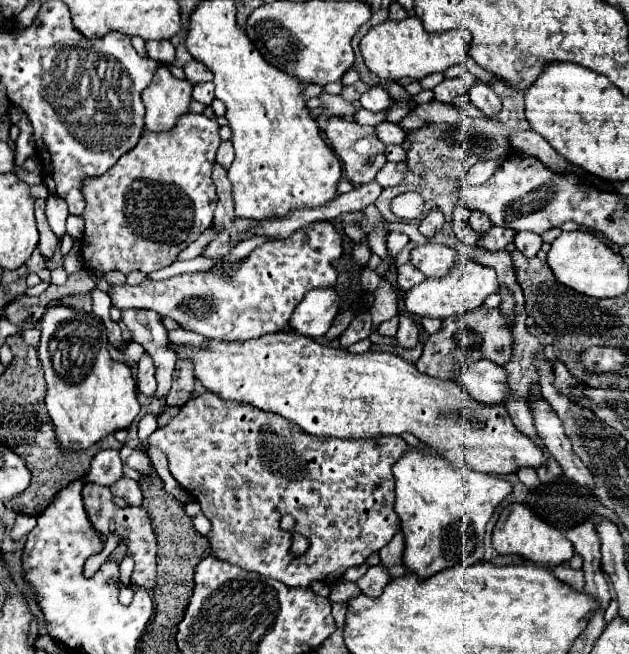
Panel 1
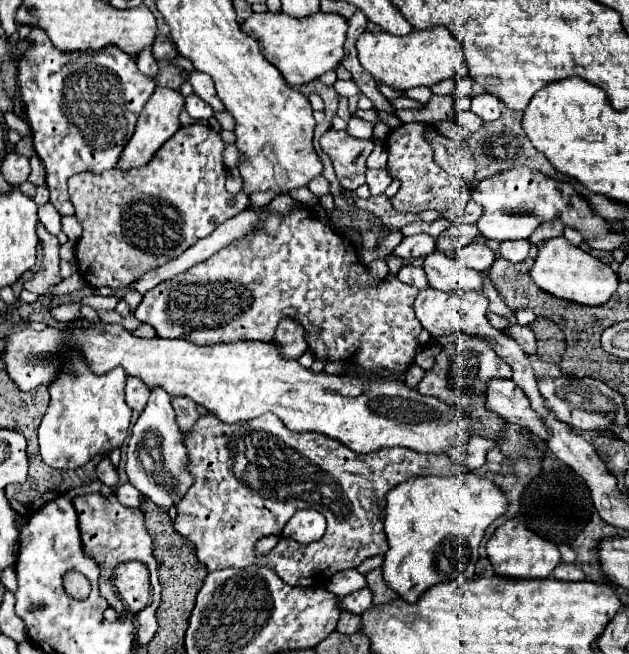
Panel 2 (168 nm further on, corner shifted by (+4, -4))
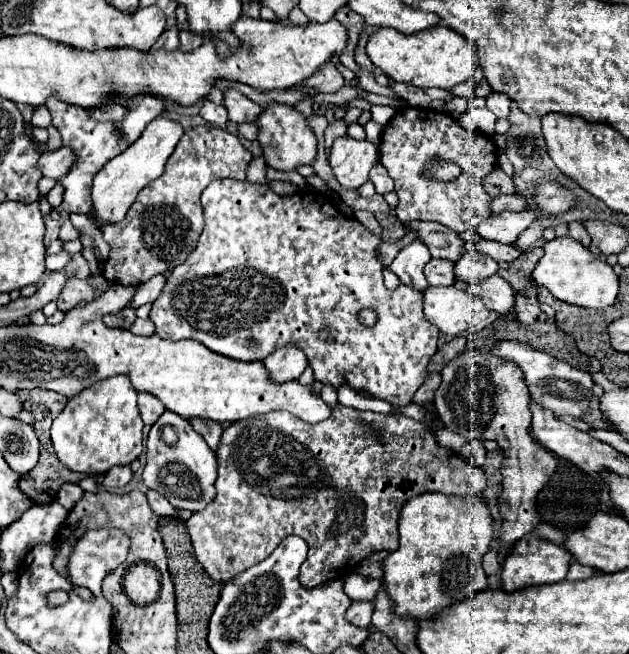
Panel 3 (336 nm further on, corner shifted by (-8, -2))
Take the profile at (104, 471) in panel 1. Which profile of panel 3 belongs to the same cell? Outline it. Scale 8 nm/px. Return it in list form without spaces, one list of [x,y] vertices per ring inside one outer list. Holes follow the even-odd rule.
[[[118,465],[118,467],[112,467],[104,475],[102,485],[104,487],[124,487],[130,479],[132,479],[132,469],[128,465]]]

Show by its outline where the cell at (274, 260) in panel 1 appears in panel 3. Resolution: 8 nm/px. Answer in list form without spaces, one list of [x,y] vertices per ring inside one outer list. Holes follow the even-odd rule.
[[[220,179],[220,181],[212,181],[204,191],[202,191],[202,207],[204,207],[204,217],[206,217],[206,225],[204,231],[200,235],[200,241],[196,245],[196,249],[188,255],[188,259],[178,265],[166,279],[166,285],[162,289],[162,293],[158,295],[158,299],[152,303],[152,311],[150,311],[150,319],[156,325],[156,333],[164,339],[172,339],[172,341],[180,341],[180,339],[196,339],[202,345],[206,345],[208,349],[238,359],[238,361],[262,361],[264,357],[268,357],[276,347],[282,347],[286,343],[296,343],[298,347],[302,347],[302,351],[308,357],[308,363],[314,369],[314,375],[318,381],[322,383],[330,383],[334,387],[340,387],[342,383],[348,383],[352,389],[356,391],[368,391],[372,397],[384,399],[392,405],[408,405],[412,401],[414,391],[424,383],[424,379],[428,377],[426,365],[430,361],[430,357],[436,353],[436,341],[438,341],[438,329],[424,317],[422,313],[422,297],[424,291],[420,289],[410,289],[410,285],[400,285],[398,289],[390,291],[384,287],[384,279],[382,279],[382,263],[376,257],[376,249],[380,245],[380,237],[372,235],[360,221],[344,217],[342,213],[338,213],[338,209],[330,203],[330,197],[322,195],[322,193],[294,193],[288,197],[280,197],[274,191],[270,191],[270,187],[258,185],[258,183],[250,183],[250,181],[234,181],[234,179]],[[362,309],[372,309],[376,313],[376,323],[372,327],[366,327],[360,323],[358,313]],[[328,325],[334,327],[336,337],[332,341],[320,341],[318,333],[320,329]]]

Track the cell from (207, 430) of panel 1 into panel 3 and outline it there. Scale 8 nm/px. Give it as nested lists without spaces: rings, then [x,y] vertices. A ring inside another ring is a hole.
[[[336,407],[330,419],[314,425],[296,419],[286,411],[272,411],[260,417],[234,421],[220,437],[216,461],[216,497],[206,509],[192,513],[186,527],[200,565],[214,581],[220,583],[252,567],[254,563],[264,561],[288,535],[302,537],[310,547],[308,559],[300,567],[300,583],[304,587],[316,587],[328,579],[344,577],[370,553],[394,551],[398,547],[400,507],[404,507],[410,497],[424,491],[442,491],[448,495],[464,493],[468,497],[480,495],[486,487],[482,467],[474,467],[452,449],[442,447],[434,433],[422,423],[405,416],[373,411],[360,413],[348,407]],[[370,427],[380,431],[380,437],[370,435]]]

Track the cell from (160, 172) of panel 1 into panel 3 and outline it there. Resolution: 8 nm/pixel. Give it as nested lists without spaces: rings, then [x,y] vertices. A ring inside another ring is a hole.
[[[200,125],[186,131],[170,155],[164,173],[138,193],[124,221],[120,221],[120,225],[104,225],[102,235],[110,245],[110,255],[104,259],[104,277],[110,283],[138,285],[184,263],[204,229],[204,211],[200,205],[202,189],[214,179],[246,179],[250,159],[250,151],[226,129]]]

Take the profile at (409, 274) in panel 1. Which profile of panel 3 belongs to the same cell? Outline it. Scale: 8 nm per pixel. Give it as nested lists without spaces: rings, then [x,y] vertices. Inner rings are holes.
[[[430,259],[424,267],[428,285],[454,285],[454,263],[444,259]]]

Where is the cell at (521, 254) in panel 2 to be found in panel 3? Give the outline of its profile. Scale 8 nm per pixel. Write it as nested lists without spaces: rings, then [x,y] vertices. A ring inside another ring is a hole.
[[[476,241],[476,243],[466,243],[466,251],[478,251],[484,255],[490,255],[492,259],[500,261],[516,261],[520,259],[526,251],[518,249],[516,245],[500,245],[498,241]]]

